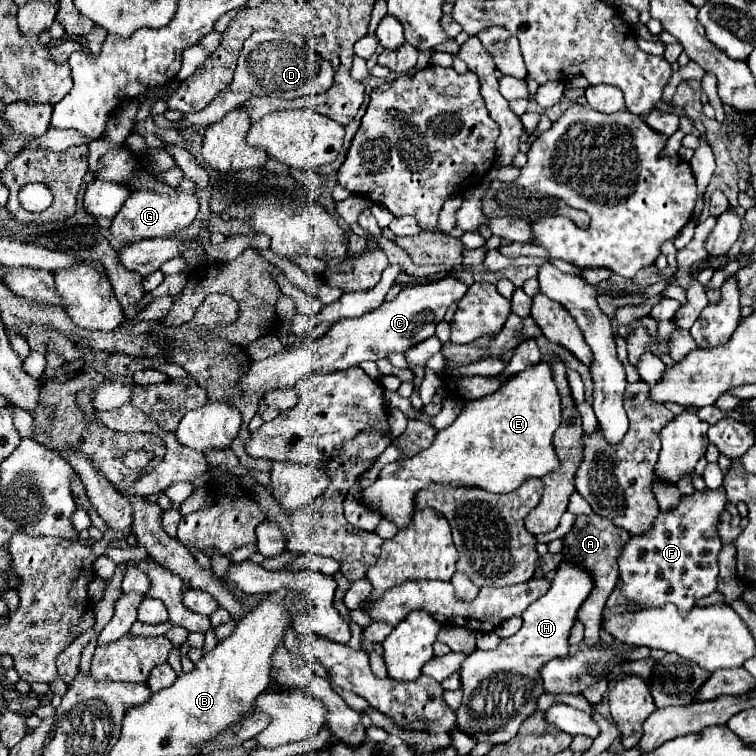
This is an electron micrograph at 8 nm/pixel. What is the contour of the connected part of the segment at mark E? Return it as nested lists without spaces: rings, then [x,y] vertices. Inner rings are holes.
[[[544,363],[532,365],[526,371],[518,373],[514,379],[510,379],[508,385],[504,385],[504,389],[498,389],[494,395],[466,403],[458,419],[450,427],[442,429],[428,449],[416,453],[414,457],[398,459],[386,465],[380,471],[376,483],[360,491],[356,499],[362,505],[366,505],[370,511],[376,511],[384,519],[392,521],[398,529],[404,529],[410,525],[414,517],[416,493],[430,483],[450,485],[450,487],[478,487],[490,493],[512,493],[524,481],[532,477],[542,479],[546,477],[546,473],[552,473],[554,469],[560,467],[560,459],[552,445],[552,437],[558,425],[560,425],[560,397],[552,381],[550,367]]]

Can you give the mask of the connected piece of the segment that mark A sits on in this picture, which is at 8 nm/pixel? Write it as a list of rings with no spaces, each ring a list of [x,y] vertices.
[[[580,515],[576,517],[574,529],[572,533],[568,533],[564,537],[566,549],[564,549],[564,561],[572,561],[578,565],[584,565],[592,577],[594,577],[594,591],[590,593],[590,597],[584,601],[584,605],[578,611],[578,619],[584,623],[586,631],[584,631],[584,643],[588,647],[596,647],[602,645],[600,641],[600,623],[602,623],[602,611],[606,607],[606,601],[610,597],[610,593],[614,591],[616,583],[618,583],[618,565],[616,565],[616,557],[620,557],[620,549],[624,549],[624,545],[628,543],[628,533],[620,527],[616,527],[612,521],[600,517],[600,515]]]

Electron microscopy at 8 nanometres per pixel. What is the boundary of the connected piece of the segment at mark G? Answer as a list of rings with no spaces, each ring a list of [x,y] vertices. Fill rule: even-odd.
[[[176,189],[174,195],[160,195],[156,191],[132,191],[118,215],[112,219],[110,233],[114,235],[116,241],[120,243],[136,243],[142,239],[152,239],[152,237],[170,237],[196,219],[198,213],[198,199],[194,193],[186,193]]]

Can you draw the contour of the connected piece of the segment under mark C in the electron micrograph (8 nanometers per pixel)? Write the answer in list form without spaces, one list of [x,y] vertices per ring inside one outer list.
[[[444,277],[426,285],[408,285],[400,291],[394,301],[384,301],[380,309],[370,311],[358,319],[336,321],[336,325],[316,341],[300,343],[288,347],[278,355],[272,355],[262,361],[254,361],[240,381],[242,393],[266,393],[282,387],[294,387],[300,377],[314,373],[332,373],[338,369],[348,369],[360,361],[378,361],[384,359],[388,351],[400,351],[414,347],[416,343],[434,335],[436,325],[444,319],[448,307],[460,301],[468,291],[468,285],[456,277]]]

